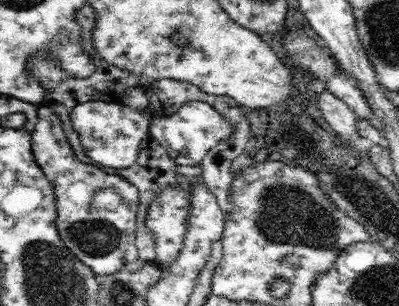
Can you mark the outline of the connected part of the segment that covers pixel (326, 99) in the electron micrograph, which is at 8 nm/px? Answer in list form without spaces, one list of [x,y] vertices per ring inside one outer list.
[[[327,89],[318,96],[317,108],[326,122],[338,134],[344,135],[349,142],[356,142],[361,138],[356,130],[356,113],[340,99],[332,95]]]

